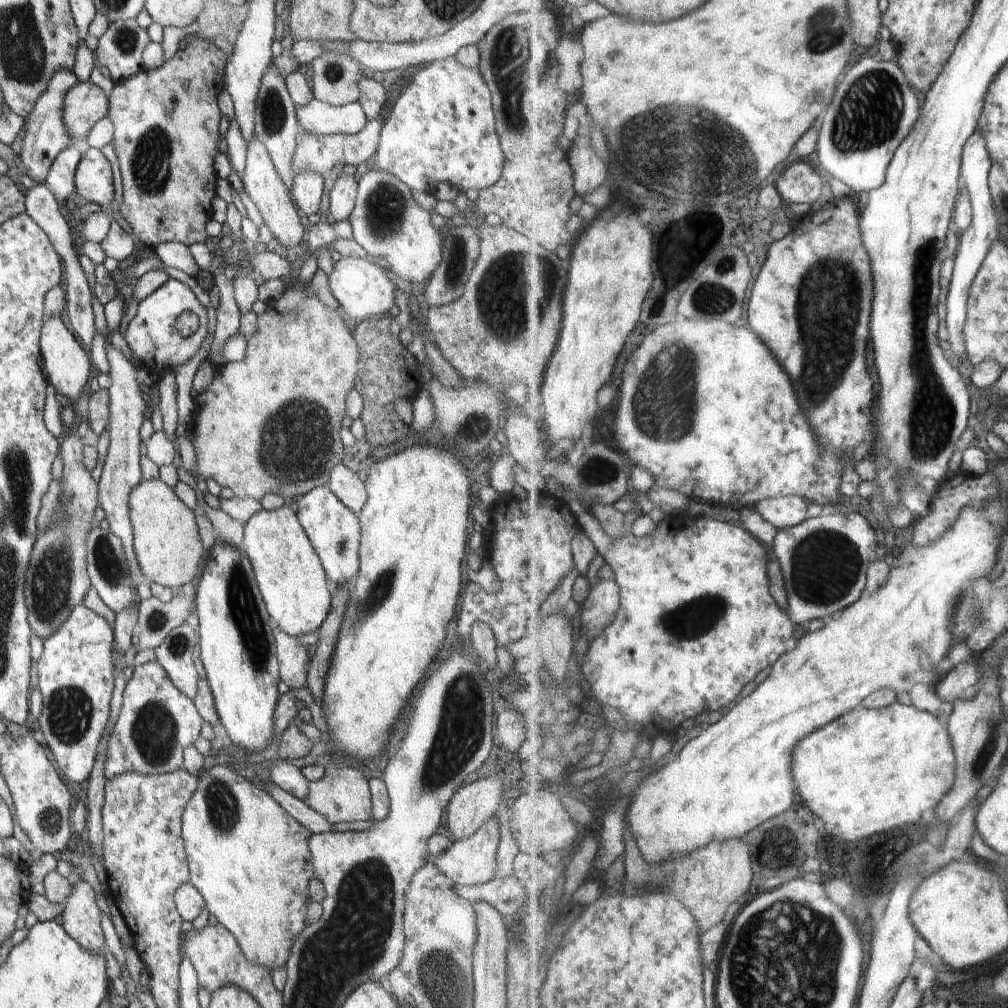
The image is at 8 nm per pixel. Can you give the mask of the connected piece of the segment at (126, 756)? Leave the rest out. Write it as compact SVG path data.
M158 661L136 666L126 684L122 700L116 726L109 736L105 782L126 772L160 776L182 768L184 749L198 740L204 721L198 714L194 701L186 698L178 688L174 688Z

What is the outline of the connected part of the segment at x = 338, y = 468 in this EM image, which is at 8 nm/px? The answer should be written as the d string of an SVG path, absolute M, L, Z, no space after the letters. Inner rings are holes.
M342 462L334 466L330 472L327 487L356 516L366 506L367 492L364 482L358 477L358 473L346 467Z

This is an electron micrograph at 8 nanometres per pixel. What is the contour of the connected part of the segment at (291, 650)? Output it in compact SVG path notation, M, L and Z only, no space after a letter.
M275 625L273 627L280 680L290 690L306 686L311 647L298 644L296 637L288 636L286 632L282 632Z

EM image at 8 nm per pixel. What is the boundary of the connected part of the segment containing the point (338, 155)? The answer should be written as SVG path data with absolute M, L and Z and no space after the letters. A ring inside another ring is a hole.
M381 119L367 120L366 128L358 134L333 134L330 136L318 136L318 134L302 134L302 140L298 142L294 149L294 158L292 158L292 166L294 166L294 177L298 176L304 170L314 170L322 177L328 170L332 170L334 166L344 166L344 164L352 164L352 166L365 168L371 164L372 158L378 146L381 133Z

